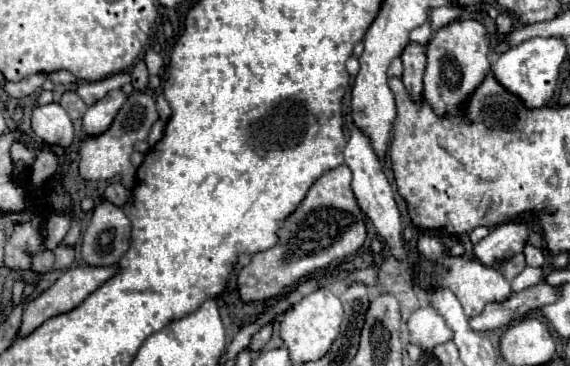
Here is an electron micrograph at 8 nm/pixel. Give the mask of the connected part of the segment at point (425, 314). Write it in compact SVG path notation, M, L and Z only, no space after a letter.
M430 306L420 308L410 316L408 332L410 344L420 346L422 350L432 350L436 344L442 344L452 338L452 332L446 328L444 320Z

